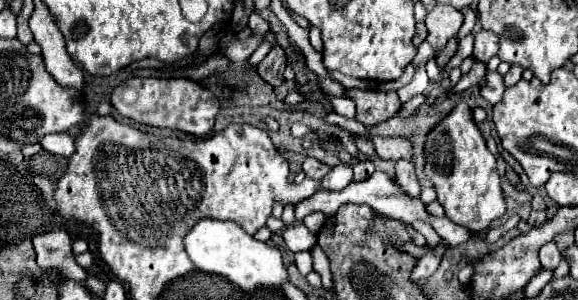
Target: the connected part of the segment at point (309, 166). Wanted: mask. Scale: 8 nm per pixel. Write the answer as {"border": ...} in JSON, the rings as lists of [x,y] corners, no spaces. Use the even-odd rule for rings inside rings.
{"border":[[[307,157],[305,163],[303,163],[305,175],[307,175],[309,179],[317,179],[317,181],[321,181],[321,179],[329,173],[329,169],[331,169],[329,165],[325,165],[325,163],[321,163],[321,161],[313,159],[313,157]]]}

